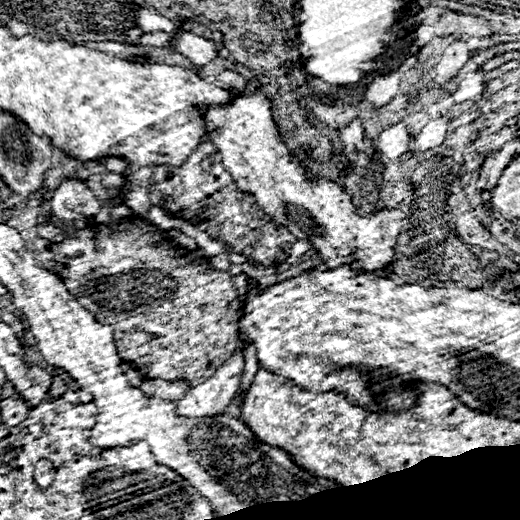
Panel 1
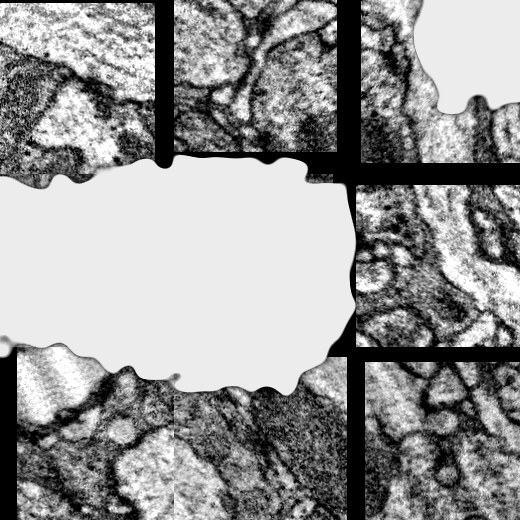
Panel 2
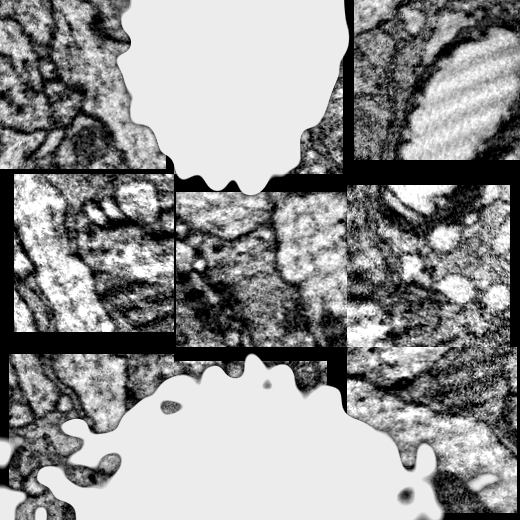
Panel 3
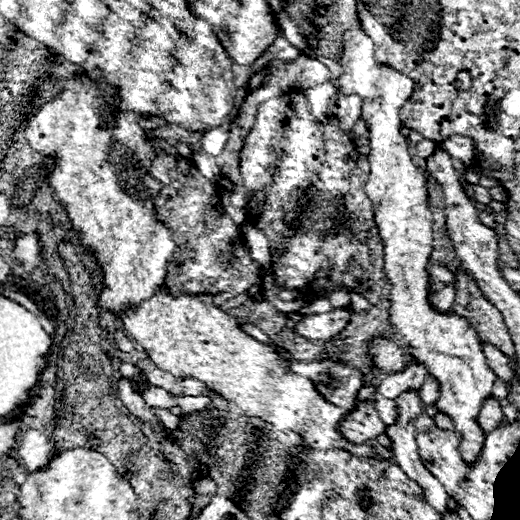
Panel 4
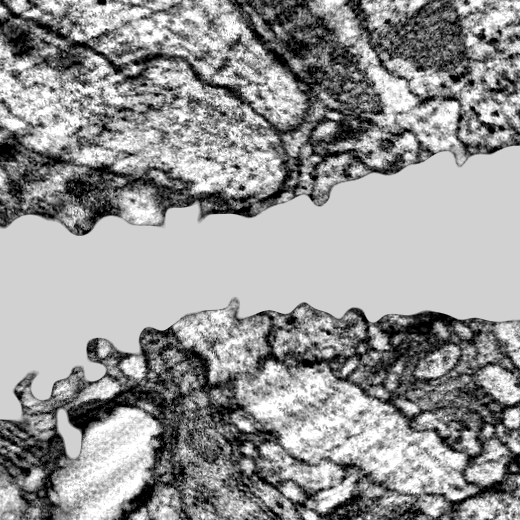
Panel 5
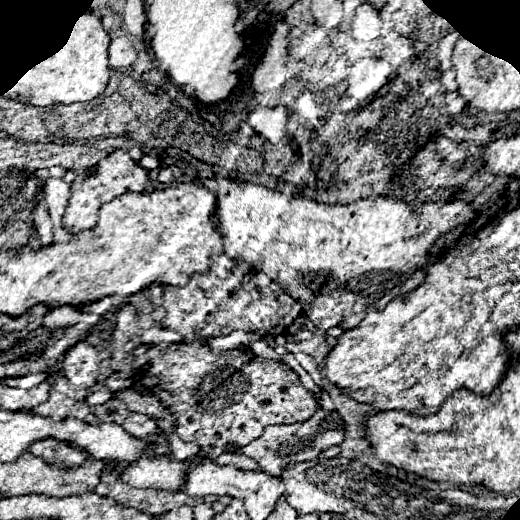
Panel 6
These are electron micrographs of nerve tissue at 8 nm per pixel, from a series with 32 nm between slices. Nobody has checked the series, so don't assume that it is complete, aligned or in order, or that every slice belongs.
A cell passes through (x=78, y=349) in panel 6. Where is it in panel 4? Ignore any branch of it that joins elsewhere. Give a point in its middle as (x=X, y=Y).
(x=320, y=326)

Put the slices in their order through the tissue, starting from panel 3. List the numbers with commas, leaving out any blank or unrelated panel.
3, 1, 2, 4, 5, 6

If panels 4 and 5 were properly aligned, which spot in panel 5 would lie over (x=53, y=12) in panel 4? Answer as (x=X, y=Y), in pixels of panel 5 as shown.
(x=86, y=135)

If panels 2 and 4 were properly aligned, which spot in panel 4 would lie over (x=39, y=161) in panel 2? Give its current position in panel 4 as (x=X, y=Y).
(x=25, y=157)

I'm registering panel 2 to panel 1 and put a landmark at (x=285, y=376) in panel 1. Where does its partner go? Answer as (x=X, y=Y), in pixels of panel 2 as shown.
(x=229, y=2)

